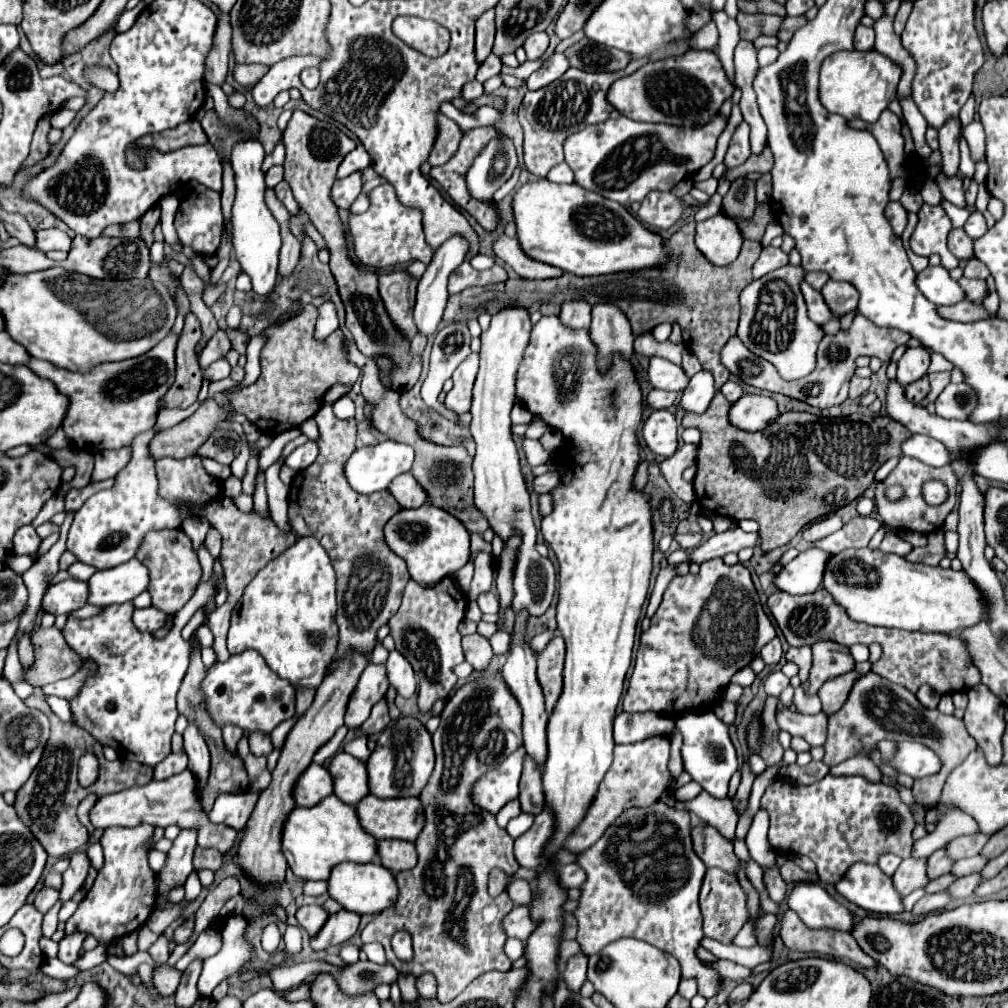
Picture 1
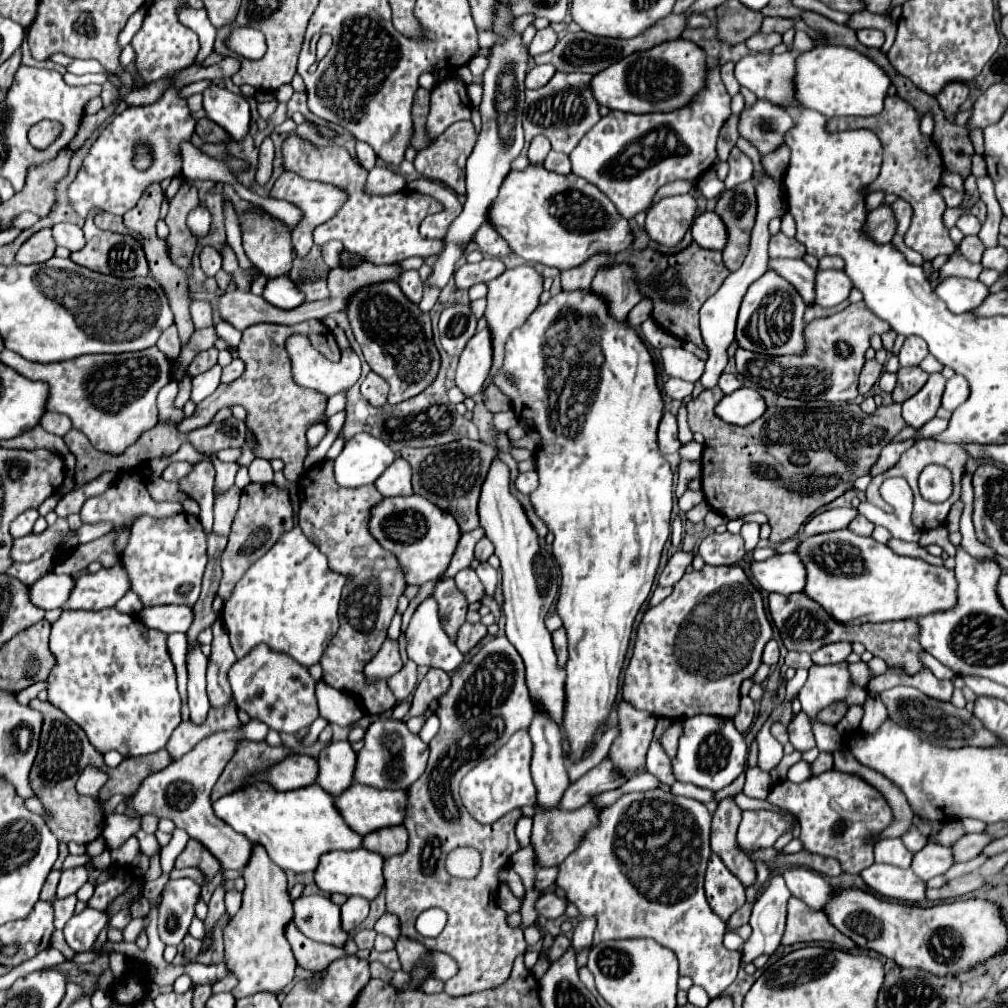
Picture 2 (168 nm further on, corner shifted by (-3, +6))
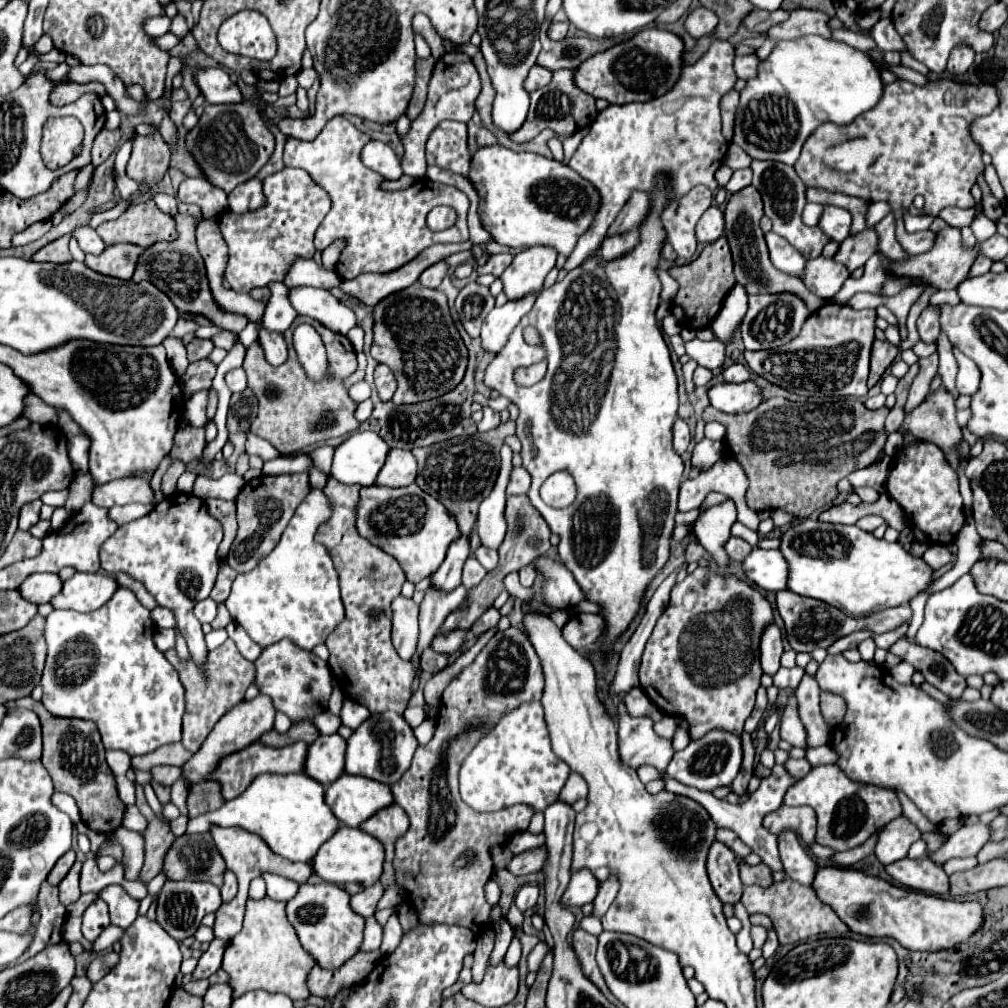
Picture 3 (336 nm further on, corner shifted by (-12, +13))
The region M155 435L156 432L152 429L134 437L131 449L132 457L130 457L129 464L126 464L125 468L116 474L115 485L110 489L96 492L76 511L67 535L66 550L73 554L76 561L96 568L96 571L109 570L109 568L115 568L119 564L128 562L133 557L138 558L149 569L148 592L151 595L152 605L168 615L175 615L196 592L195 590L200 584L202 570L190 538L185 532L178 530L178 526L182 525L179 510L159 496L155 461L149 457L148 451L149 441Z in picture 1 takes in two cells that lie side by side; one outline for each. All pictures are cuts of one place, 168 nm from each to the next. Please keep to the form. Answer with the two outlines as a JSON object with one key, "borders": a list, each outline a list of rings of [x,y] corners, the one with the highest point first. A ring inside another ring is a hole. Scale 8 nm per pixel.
{"borders":[[[[152,429],[146,430],[146,432],[142,432],[142,434],[134,437],[131,449],[132,457],[130,457],[129,464],[126,464],[125,468],[122,468],[121,472],[116,474],[115,485],[110,489],[96,492],[76,511],[66,539],[66,550],[73,554],[76,561],[96,568],[96,571],[115,568],[119,564],[124,564],[124,562],[128,562],[133,557],[136,557],[142,540],[144,540],[149,532],[178,529],[178,526],[182,525],[179,510],[173,504],[161,498],[158,493],[155,461],[153,461],[152,457],[149,457],[148,451],[149,441],[155,435],[156,432]]],[[[166,529],[149,532],[138,548],[136,558],[145,564],[150,573],[150,592],[152,605],[168,615],[175,615],[185,606],[196,592],[202,575],[197,553],[187,534],[178,529]]]]}

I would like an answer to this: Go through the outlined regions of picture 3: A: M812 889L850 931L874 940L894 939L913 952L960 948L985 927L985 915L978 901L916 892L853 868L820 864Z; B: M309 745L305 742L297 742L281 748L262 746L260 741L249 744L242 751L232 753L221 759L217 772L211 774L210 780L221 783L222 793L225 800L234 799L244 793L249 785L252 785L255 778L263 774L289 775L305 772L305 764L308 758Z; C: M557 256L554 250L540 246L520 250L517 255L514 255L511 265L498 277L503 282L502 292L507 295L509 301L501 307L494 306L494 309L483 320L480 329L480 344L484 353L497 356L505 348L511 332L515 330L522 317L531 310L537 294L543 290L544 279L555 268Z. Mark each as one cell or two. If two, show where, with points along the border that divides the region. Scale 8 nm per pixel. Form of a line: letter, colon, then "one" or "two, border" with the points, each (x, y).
A: one
B: one
C: two, border (536, 294), (533, 293), (519, 300), (509, 301)

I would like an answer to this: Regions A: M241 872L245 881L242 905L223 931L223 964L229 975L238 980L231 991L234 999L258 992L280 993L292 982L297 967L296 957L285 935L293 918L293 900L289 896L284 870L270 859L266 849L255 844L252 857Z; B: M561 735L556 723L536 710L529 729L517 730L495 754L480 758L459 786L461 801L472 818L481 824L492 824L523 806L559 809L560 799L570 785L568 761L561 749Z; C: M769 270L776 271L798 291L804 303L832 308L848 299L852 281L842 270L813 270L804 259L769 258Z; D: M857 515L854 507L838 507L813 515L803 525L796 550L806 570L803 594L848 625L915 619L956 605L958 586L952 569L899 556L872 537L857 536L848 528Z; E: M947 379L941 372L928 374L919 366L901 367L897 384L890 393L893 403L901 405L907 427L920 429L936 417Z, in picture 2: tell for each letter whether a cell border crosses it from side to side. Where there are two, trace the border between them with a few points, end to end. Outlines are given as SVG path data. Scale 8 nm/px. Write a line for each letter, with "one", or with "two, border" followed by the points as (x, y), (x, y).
A: one
B: two, border (529, 729), (529, 738), (532, 744), (530, 775), (536, 790), (537, 804)
C: two, border (815, 270), (813, 277), (814, 302)
D: two, border (847, 527), (824, 532), (802, 536)
E: two, border (929, 374), (921, 388), (901, 405)

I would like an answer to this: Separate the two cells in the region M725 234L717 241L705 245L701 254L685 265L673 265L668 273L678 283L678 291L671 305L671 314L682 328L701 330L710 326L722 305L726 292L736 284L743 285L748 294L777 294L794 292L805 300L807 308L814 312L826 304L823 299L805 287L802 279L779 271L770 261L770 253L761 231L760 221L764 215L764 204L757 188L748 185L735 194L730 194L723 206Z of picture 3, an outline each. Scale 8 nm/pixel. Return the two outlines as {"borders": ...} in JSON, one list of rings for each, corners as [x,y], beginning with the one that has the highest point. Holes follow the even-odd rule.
{"borders":[[[[748,185],[735,194],[730,194],[723,206],[725,218],[725,234],[734,263],[736,284],[743,285],[748,294],[777,294],[778,292],[794,292],[805,300],[807,308],[814,312],[826,304],[823,299],[805,287],[802,279],[779,271],[770,261],[770,253],[765,242],[765,234],[761,231],[760,221],[764,215],[764,204],[757,188]]],[[[725,236],[706,244],[701,254],[687,264],[673,265],[668,273],[678,283],[678,291],[670,303],[670,315],[677,319],[682,328],[695,329],[697,332],[710,326],[726,292],[736,285],[732,253]]]]}

